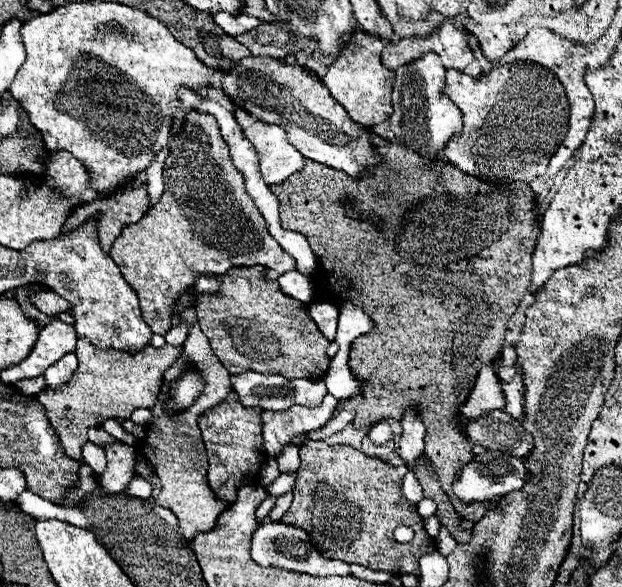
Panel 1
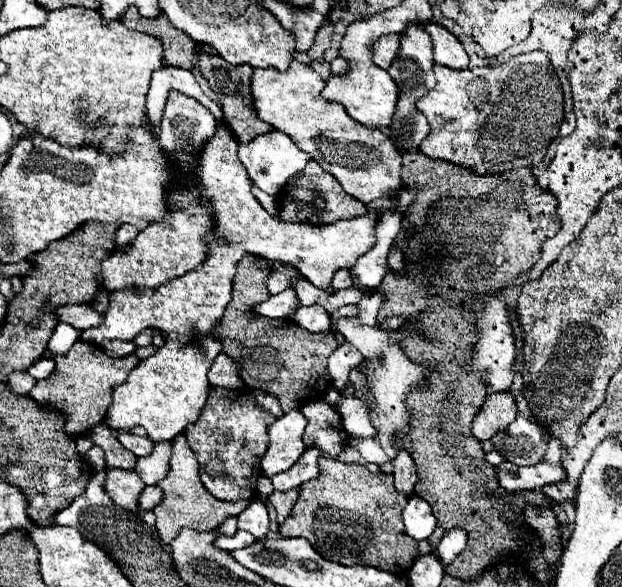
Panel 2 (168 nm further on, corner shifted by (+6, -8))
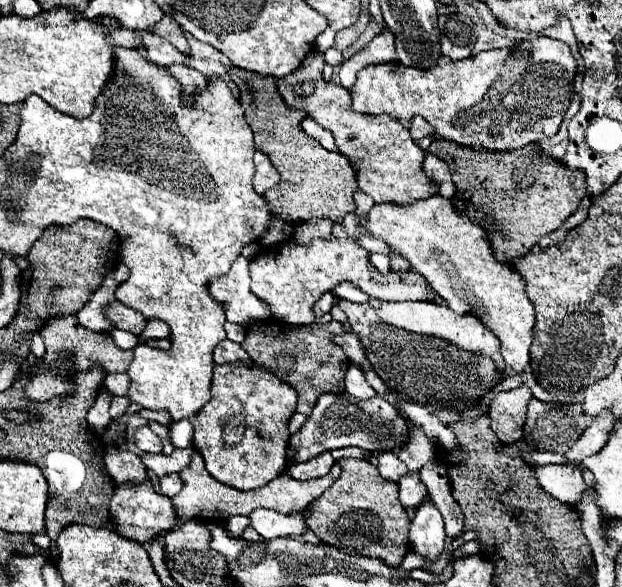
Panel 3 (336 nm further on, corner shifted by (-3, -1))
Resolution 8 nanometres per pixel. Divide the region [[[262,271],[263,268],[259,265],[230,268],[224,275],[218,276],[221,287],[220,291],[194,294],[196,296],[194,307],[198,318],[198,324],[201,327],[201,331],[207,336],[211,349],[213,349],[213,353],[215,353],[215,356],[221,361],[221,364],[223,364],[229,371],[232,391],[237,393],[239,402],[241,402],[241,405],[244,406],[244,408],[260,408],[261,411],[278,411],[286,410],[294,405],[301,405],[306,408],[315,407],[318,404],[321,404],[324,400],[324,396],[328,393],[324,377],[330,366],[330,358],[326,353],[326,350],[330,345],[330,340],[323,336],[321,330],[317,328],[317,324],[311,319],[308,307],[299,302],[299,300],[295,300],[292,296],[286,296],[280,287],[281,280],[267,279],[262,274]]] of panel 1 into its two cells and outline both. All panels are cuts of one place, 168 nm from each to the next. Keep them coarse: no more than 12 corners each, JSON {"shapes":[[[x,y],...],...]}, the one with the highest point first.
{"shapes":[[[259,265],[194,294],[230,375],[324,379],[330,340]],[[252,371],[230,375],[244,408],[321,404],[324,379]]]}

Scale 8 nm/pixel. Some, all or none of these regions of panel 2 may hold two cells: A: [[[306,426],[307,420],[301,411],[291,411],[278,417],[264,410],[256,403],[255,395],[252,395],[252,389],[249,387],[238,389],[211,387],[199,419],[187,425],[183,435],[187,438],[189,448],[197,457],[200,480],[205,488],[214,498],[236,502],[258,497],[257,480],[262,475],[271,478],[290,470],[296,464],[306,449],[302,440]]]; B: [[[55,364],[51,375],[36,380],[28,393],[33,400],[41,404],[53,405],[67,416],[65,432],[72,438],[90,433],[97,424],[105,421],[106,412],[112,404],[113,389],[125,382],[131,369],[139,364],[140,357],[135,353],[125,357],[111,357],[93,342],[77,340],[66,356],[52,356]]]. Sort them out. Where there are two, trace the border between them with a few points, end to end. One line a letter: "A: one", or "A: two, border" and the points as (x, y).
A: two, border (278, 417), (267, 428), (267, 446), (259, 464), (262, 474)
B: one

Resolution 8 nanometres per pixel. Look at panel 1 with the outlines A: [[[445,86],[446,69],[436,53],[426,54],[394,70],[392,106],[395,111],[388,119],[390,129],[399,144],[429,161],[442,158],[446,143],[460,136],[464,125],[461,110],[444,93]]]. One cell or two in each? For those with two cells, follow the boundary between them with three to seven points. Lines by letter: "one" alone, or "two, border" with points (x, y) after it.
A: one

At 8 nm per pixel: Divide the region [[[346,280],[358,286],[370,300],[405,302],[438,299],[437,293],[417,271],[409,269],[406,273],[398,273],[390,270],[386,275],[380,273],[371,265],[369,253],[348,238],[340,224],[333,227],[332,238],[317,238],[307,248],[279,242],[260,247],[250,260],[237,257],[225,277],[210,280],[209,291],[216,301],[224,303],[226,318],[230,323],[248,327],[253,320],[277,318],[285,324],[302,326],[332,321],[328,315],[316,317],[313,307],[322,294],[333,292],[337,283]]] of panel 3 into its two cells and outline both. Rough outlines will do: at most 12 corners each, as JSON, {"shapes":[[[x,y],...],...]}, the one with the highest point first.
{"shapes":[[[340,224],[307,248],[260,247],[253,296],[293,326],[346,280],[370,300],[438,299],[417,271],[371,265]],[[237,257],[225,277],[210,280],[227,320],[245,327],[273,318],[252,294],[248,259]]]}

